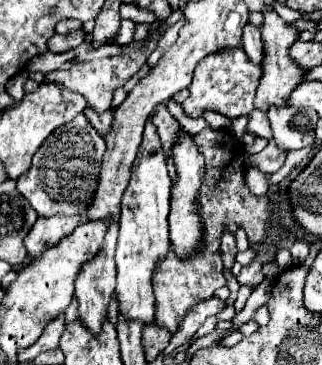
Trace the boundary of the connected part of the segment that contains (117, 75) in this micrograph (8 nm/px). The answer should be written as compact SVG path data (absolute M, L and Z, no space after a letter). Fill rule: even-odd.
M159 23L151 25L151 35L149 35L149 43L139 43L139 41L131 41L129 47L125 49L123 55L119 57L111 57L111 59L97 59L97 61L87 61L87 63L77 63L67 71L51 71L45 75L43 83L59 83L79 95L83 95L87 99L87 109L93 109L95 113L105 113L107 109L111 109L111 99L113 99L113 91L117 87L123 87L137 71L139 67L147 61L149 53L155 49L157 45L157 27Z

